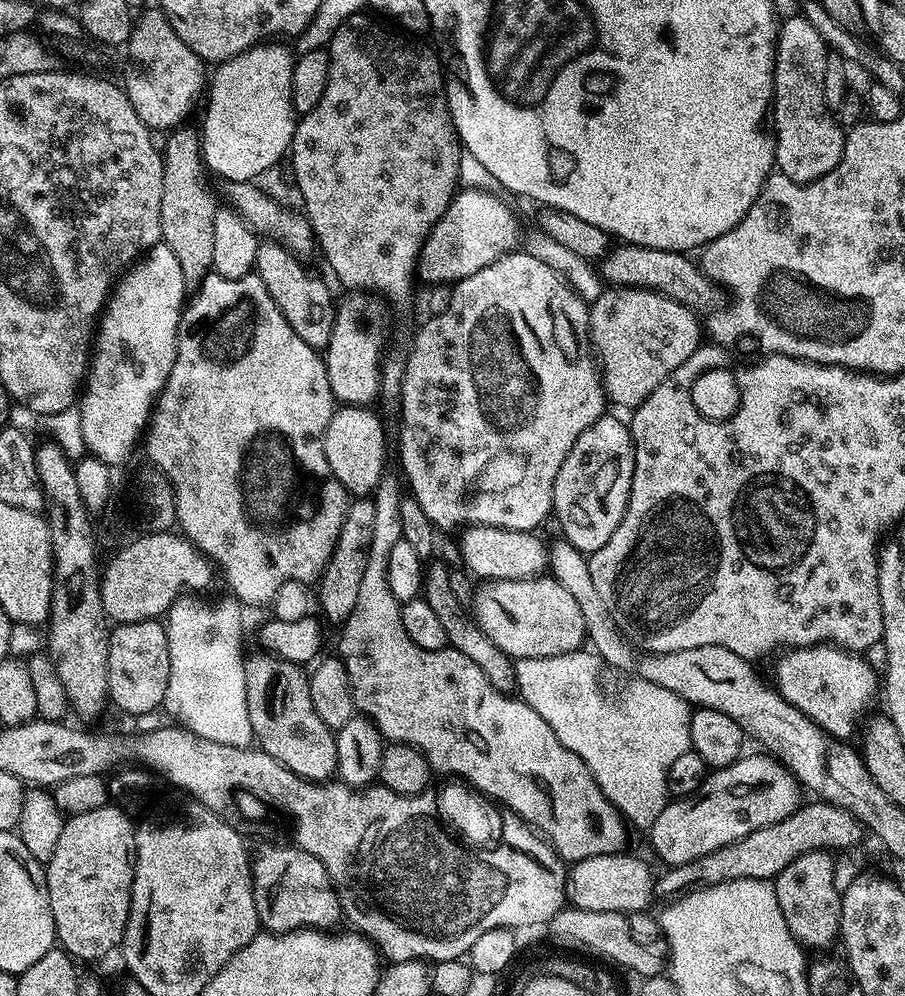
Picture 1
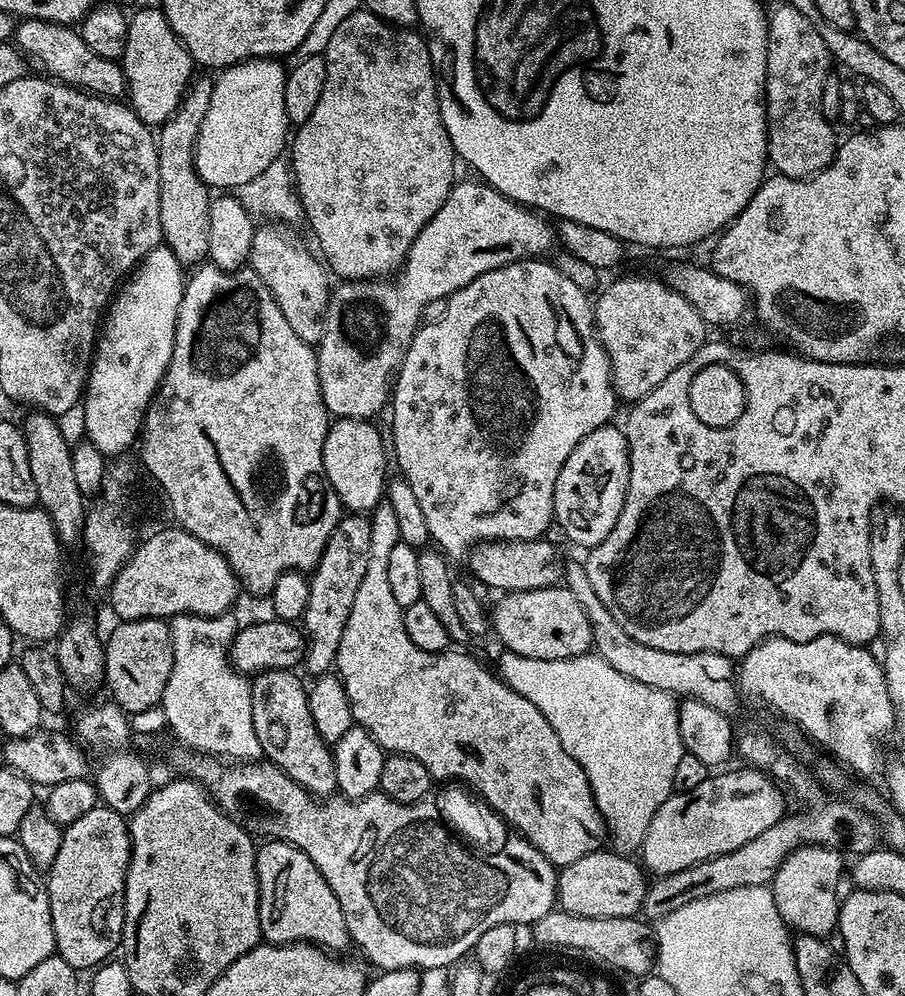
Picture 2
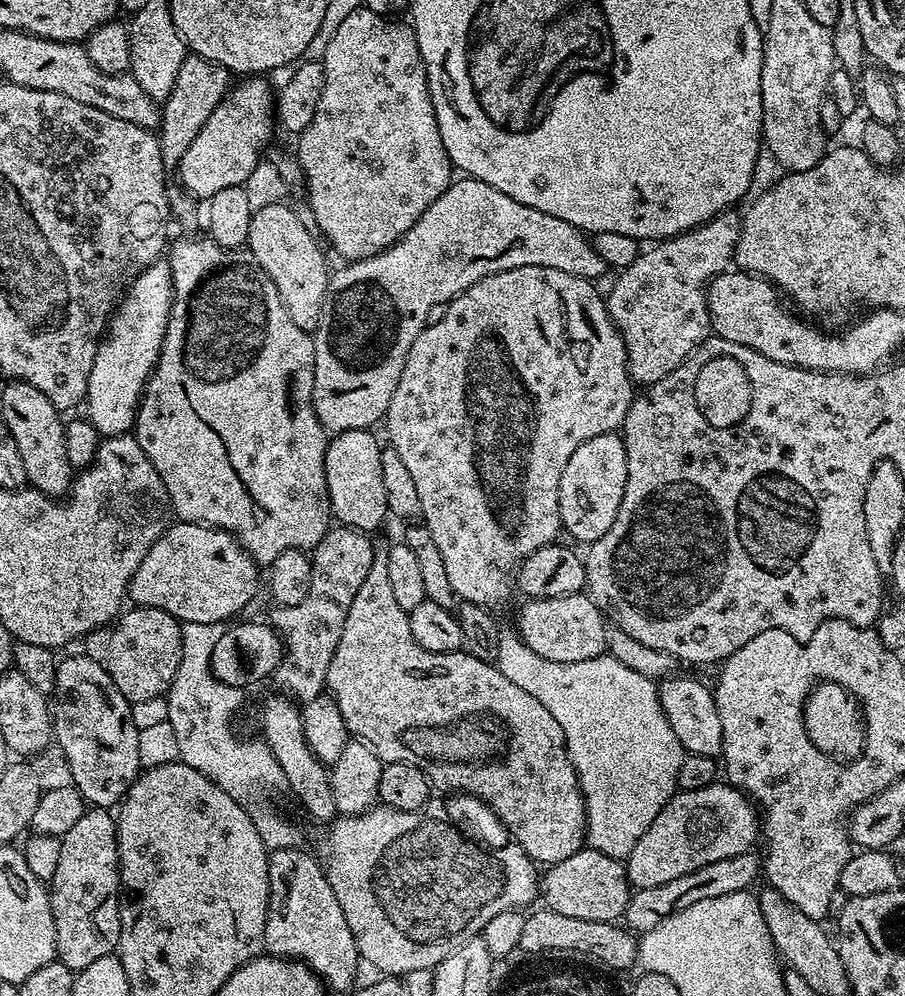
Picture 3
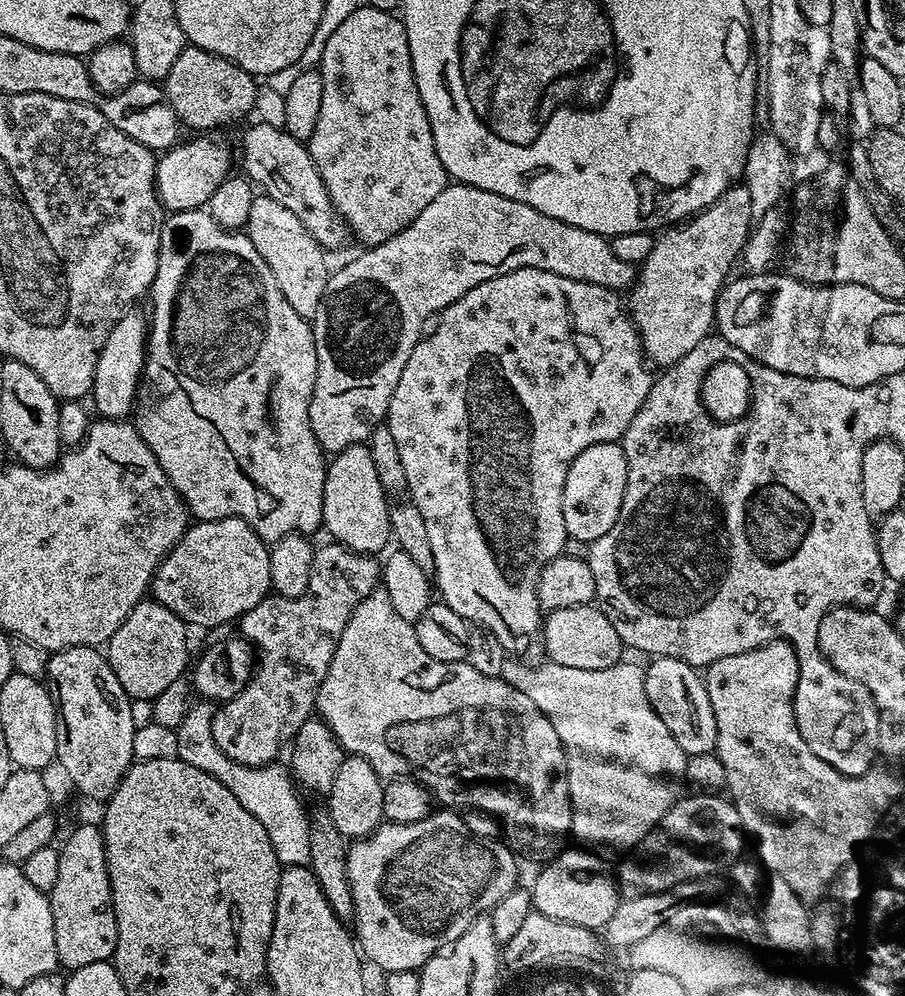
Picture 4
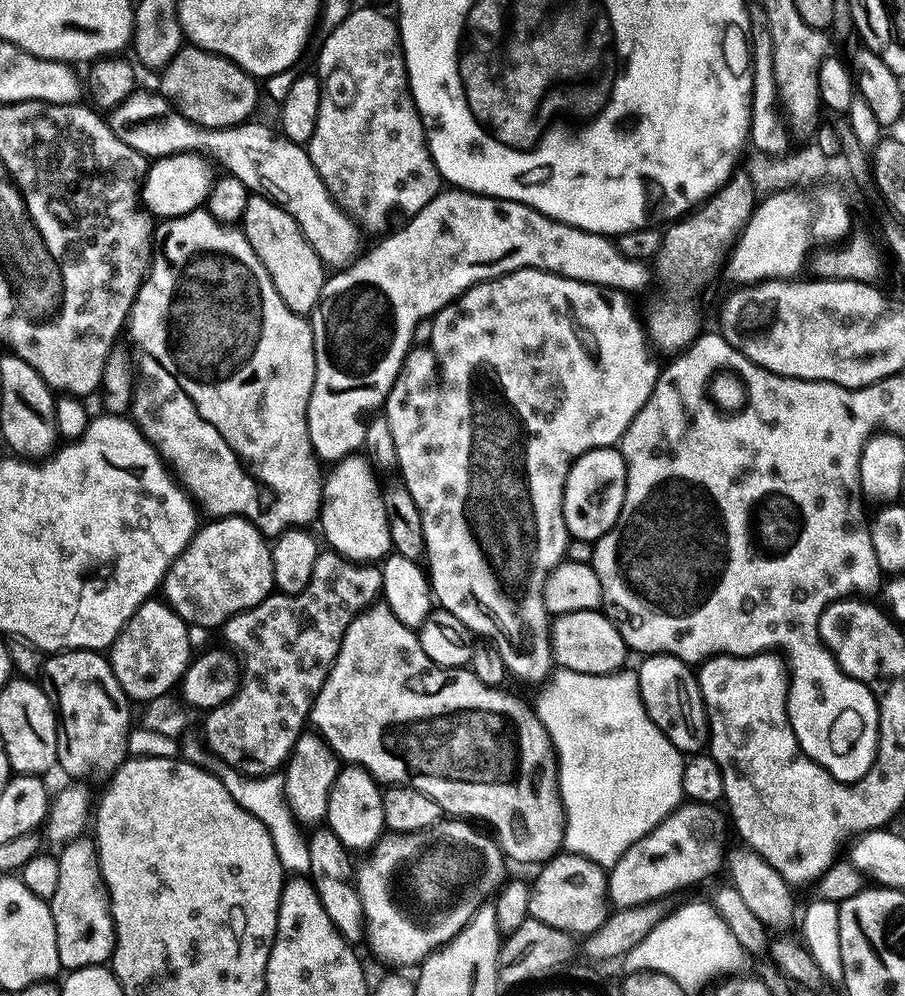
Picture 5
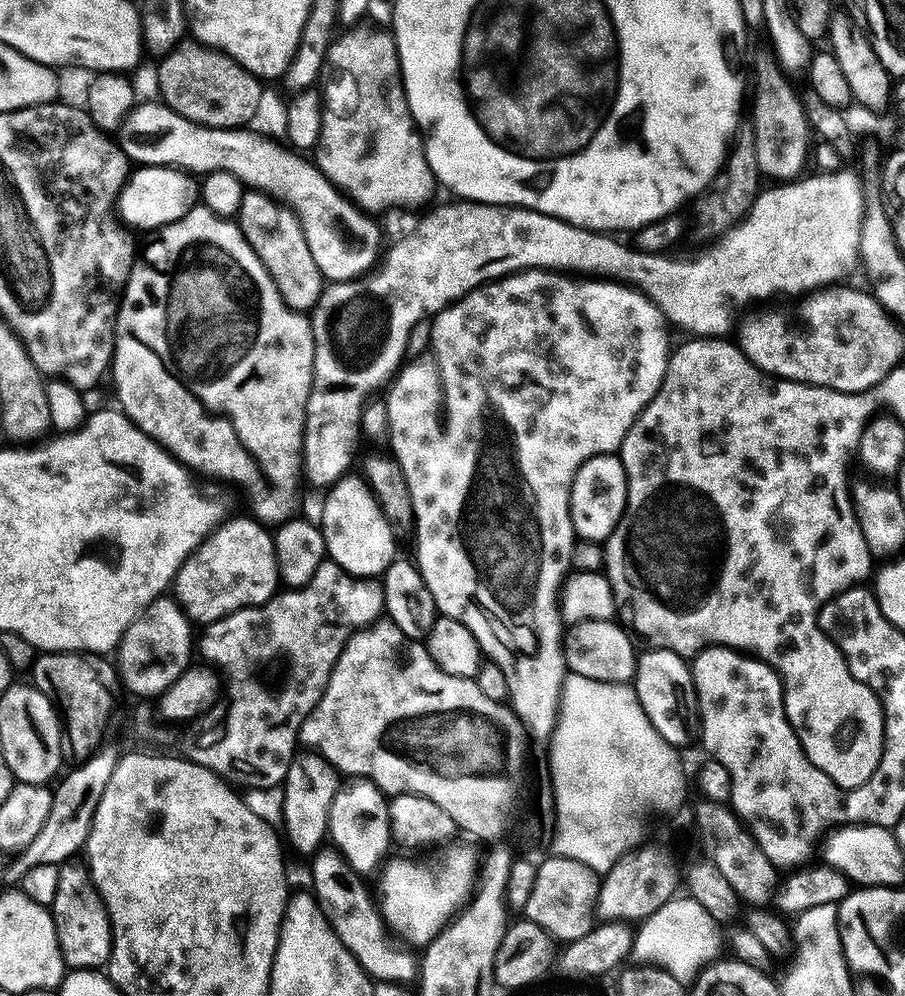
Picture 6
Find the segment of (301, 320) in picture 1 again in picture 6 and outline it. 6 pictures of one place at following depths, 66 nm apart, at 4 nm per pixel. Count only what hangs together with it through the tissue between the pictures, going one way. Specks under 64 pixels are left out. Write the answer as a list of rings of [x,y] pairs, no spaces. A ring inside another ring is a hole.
[[[248,190],[242,198],[238,223],[240,233],[254,254],[258,254],[262,266],[266,266],[274,286],[278,286],[278,294],[282,294],[285,302],[295,312],[307,313],[315,308],[325,290],[326,281],[318,270],[318,262],[314,262],[314,257],[310,255],[306,234],[292,208],[263,190]]]

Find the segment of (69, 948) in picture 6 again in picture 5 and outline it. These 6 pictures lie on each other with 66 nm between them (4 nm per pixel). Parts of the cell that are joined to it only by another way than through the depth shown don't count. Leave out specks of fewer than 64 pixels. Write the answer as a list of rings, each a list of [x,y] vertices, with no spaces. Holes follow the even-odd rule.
[[[77,838],[59,849],[58,887],[54,889],[50,901],[54,926],[56,927],[58,958],[60,959],[60,967],[64,970],[107,965],[112,959],[113,950],[116,949],[116,931],[112,921],[112,907],[108,901],[108,888],[104,884],[104,879],[100,874],[100,864],[96,859],[96,846],[91,839],[84,839]]]

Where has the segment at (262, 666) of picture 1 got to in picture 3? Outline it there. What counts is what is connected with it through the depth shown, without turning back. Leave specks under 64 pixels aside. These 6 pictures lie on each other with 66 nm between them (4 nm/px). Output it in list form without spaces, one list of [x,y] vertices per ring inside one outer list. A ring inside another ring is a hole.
[[[281,697],[270,698],[264,704],[262,710],[262,740],[271,750],[278,764],[282,766],[287,789],[292,790],[301,806],[314,821],[329,824],[334,821],[338,814],[334,806],[331,775],[327,767],[306,746],[299,707],[291,699]]]

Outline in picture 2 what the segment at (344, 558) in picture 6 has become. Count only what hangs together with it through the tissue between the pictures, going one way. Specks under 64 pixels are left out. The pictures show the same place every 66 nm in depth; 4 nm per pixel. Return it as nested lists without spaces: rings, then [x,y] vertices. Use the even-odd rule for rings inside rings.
[[[333,419],[324,439],[322,462],[324,473],[338,494],[341,505],[352,514],[368,514],[386,496],[386,477],[389,475],[390,456],[386,451],[386,440],[380,437],[378,429],[367,420]],[[384,448],[385,452],[384,453]],[[388,455],[388,456],[387,456]],[[385,475],[385,476],[384,476]]]

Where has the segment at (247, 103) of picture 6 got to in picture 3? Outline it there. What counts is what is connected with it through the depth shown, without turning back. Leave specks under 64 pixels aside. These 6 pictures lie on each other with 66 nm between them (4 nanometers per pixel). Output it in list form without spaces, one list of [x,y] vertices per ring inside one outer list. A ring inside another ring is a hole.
[[[195,54],[185,55],[182,66],[178,70],[178,78],[174,78],[174,90],[170,92],[168,99],[163,101],[158,125],[160,153],[165,169],[172,170],[179,165],[182,154],[186,154],[198,130],[206,126],[206,118],[214,114],[214,110],[228,95],[233,84],[233,73],[218,62],[210,62]]]

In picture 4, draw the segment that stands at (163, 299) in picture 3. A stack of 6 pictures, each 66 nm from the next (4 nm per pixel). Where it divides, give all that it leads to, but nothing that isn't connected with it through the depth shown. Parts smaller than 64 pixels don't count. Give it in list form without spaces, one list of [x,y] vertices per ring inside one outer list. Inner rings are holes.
[[[129,310],[120,317],[120,320],[110,330],[110,338],[106,338],[106,346],[96,367],[96,377],[92,383],[90,400],[96,403],[99,415],[105,420],[123,421],[124,416],[133,411],[136,394],[144,374],[144,357],[148,347],[149,325],[136,310]]]

